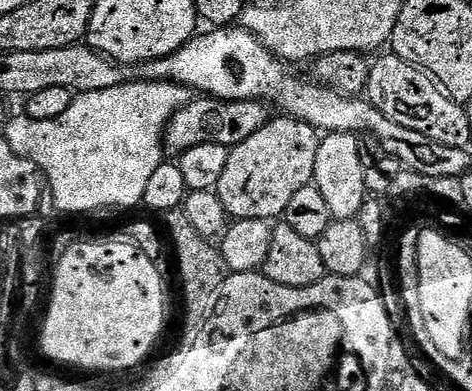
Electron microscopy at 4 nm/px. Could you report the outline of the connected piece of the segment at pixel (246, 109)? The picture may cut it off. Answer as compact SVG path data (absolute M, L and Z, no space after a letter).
M202 95L191 99L184 108L176 111L176 115L172 115L166 128L164 145L174 155L181 155L188 151L188 147L197 147L204 143L220 143L233 147L256 135L256 131L260 131L260 127L264 127L271 117L271 110L261 101L217 101L215 97Z

